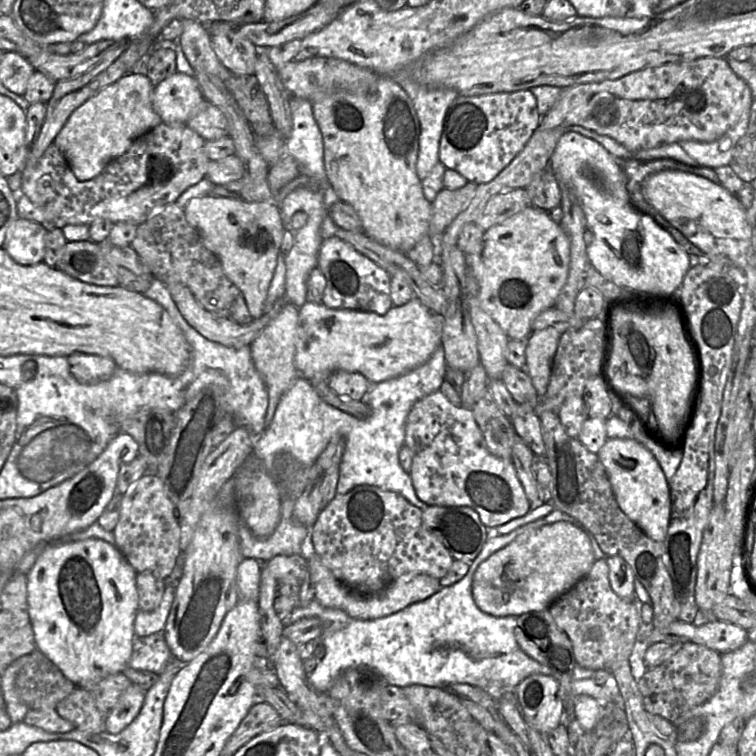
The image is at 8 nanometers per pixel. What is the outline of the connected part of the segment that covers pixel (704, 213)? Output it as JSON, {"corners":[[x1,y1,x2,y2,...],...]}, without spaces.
{"corners":[[668,169,648,176,642,184,642,193,672,226,708,256,725,256,741,270,751,264,753,228,747,220,747,210,720,183]]}

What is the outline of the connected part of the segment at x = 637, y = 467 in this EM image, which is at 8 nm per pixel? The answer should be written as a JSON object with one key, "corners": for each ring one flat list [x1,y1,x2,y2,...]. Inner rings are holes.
{"corners":[[614,438,607,439,596,455,605,469,615,501,621,511,649,538,663,542,667,535,671,516,670,487,653,454,635,440]]}

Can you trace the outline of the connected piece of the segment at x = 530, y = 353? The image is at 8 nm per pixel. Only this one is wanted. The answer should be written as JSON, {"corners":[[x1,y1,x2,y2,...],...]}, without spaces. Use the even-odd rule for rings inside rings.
{"corners":[[549,327,531,332,527,339,527,373,539,397,543,397,547,391,561,334,557,329]]}

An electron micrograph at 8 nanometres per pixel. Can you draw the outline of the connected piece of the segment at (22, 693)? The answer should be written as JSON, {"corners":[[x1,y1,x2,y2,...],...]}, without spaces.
{"corners":[[37,649,28,654,28,657,29,660,15,677,14,686,18,698,29,710,56,709,57,704,73,691,75,685]]}

